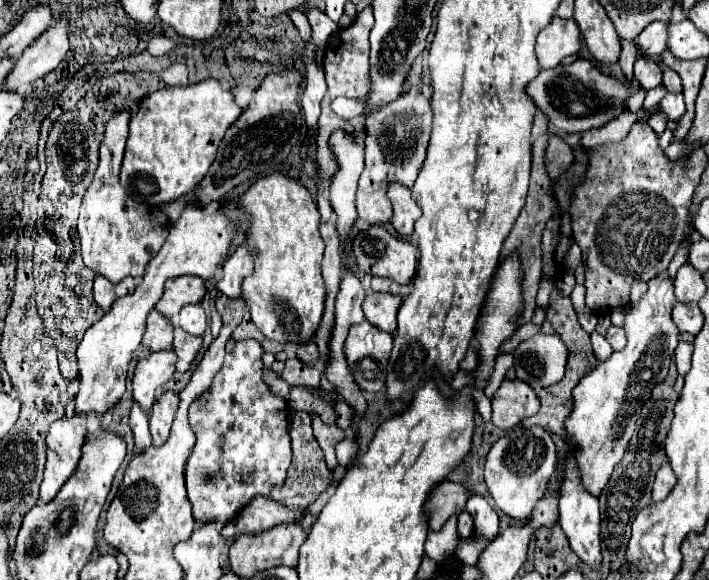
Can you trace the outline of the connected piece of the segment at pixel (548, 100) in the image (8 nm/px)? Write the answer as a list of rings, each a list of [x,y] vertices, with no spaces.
[[[578,58],[572,64],[558,66],[554,72],[544,70],[536,80],[528,84],[528,94],[532,96],[536,106],[548,114],[554,128],[564,130],[566,134],[602,128],[604,124],[608,124],[608,120],[614,120],[628,110],[628,98],[638,90],[642,90],[642,84],[636,78],[628,80],[626,76],[622,76],[618,80],[612,74],[596,68],[586,58]]]

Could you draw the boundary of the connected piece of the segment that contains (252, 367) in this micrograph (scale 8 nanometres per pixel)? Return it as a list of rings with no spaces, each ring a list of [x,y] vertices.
[[[228,340],[226,358],[212,380],[212,388],[188,410],[196,444],[188,458],[184,476],[188,500],[198,522],[232,522],[252,498],[268,498],[272,488],[284,484],[290,466],[288,402],[274,396],[262,380],[262,346],[256,340]]]

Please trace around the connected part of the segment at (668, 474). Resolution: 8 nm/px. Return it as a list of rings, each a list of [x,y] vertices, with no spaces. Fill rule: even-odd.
[[[664,462],[660,466],[660,470],[656,472],[656,480],[654,480],[654,488],[652,488],[652,502],[660,502],[668,496],[668,492],[674,488],[676,484],[676,476],[670,468],[668,462]]]

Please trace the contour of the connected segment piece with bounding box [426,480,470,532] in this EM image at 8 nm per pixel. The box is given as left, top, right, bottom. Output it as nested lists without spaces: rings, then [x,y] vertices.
[[[442,482],[430,496],[428,504],[426,504],[426,512],[430,514],[430,530],[440,530],[442,524],[454,516],[454,514],[460,514],[464,508],[466,508],[466,502],[470,498],[470,490],[464,488],[462,484],[458,482]]]

